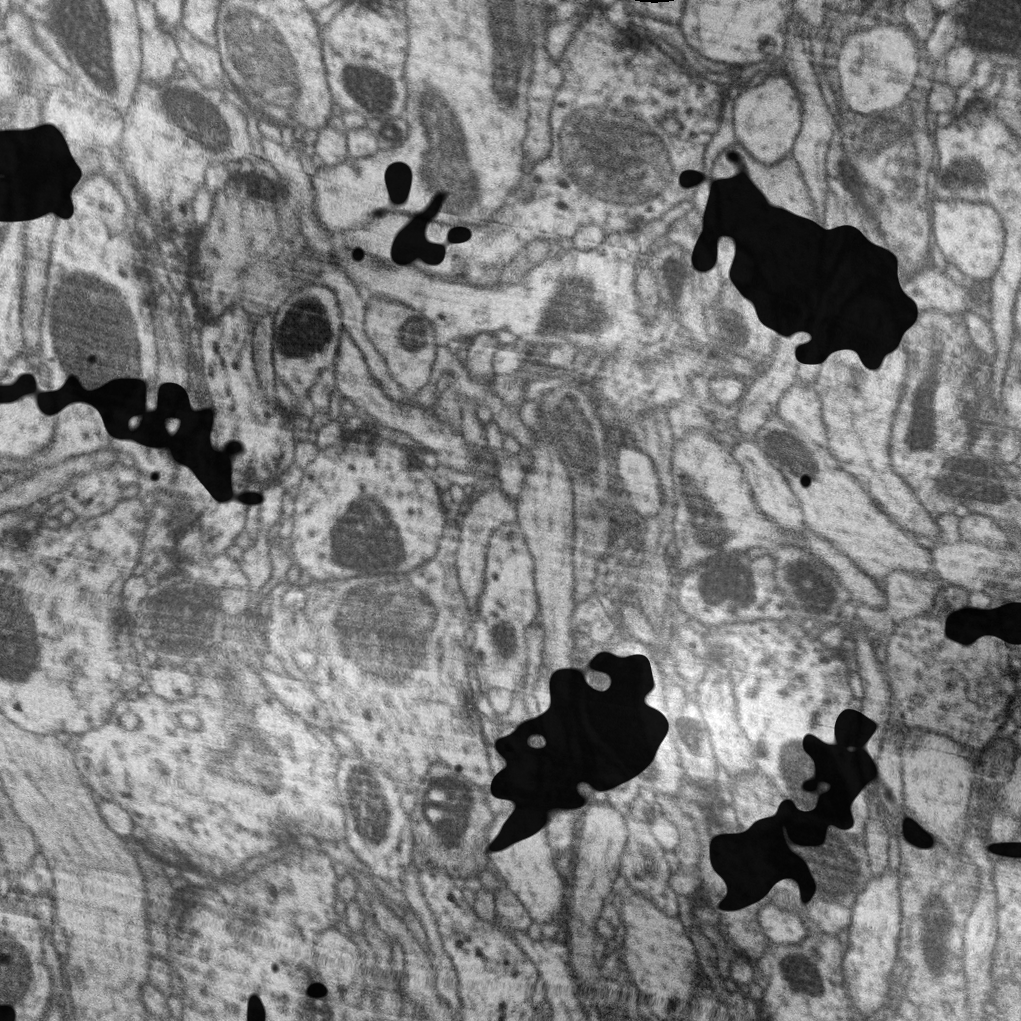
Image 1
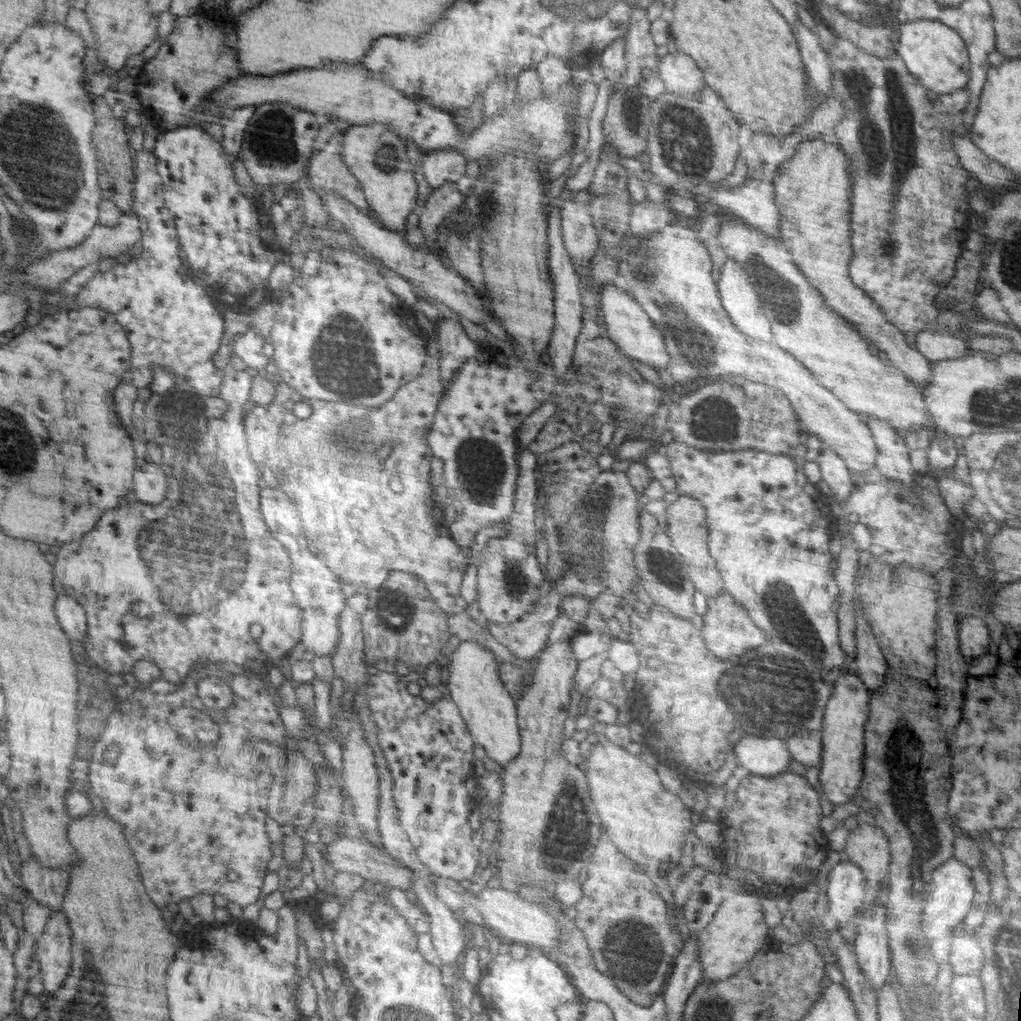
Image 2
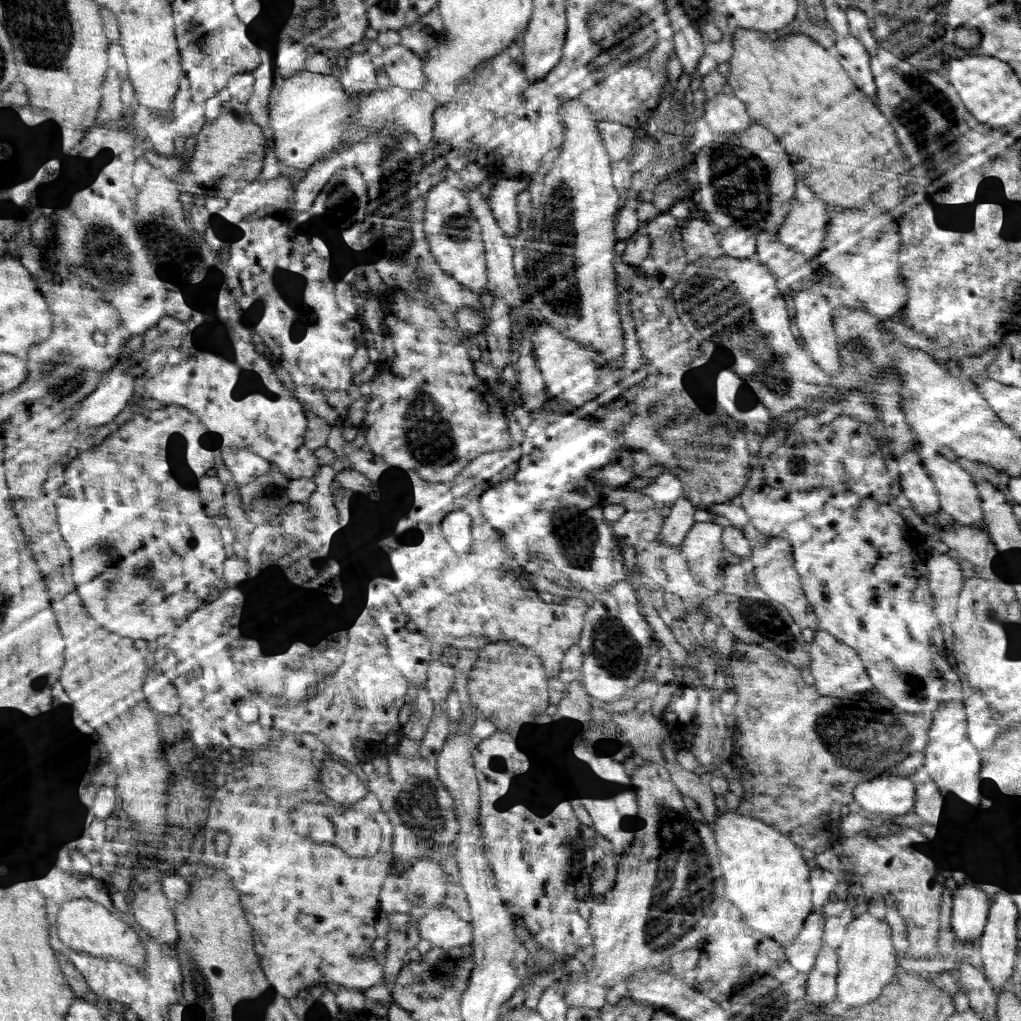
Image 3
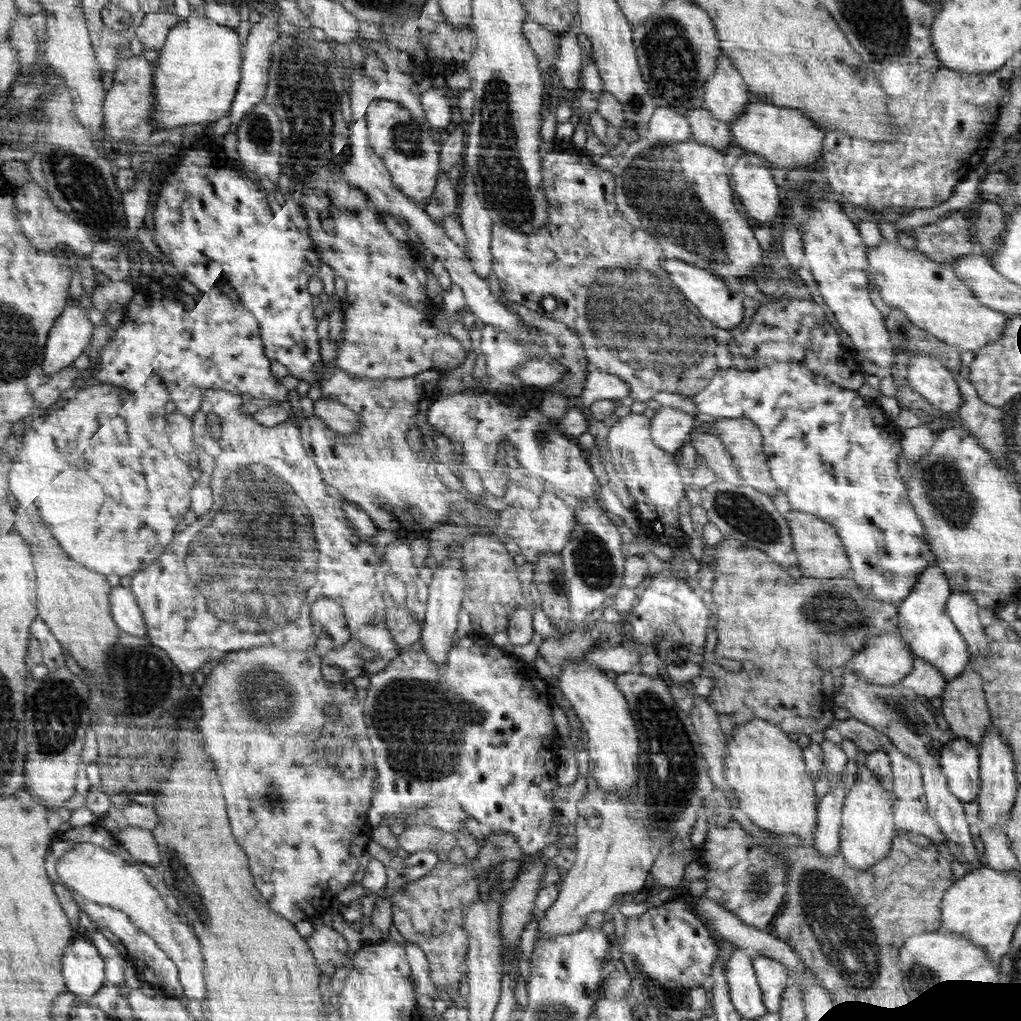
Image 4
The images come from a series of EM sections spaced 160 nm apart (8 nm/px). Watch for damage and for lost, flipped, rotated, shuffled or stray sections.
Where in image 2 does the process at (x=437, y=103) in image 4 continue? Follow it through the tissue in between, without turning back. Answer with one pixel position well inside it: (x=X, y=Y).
(x=441, y=166)

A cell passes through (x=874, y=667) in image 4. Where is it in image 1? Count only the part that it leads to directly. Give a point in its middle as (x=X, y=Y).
(x=782, y=927)

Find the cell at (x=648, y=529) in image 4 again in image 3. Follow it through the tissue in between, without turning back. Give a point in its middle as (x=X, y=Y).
(x=676, y=527)

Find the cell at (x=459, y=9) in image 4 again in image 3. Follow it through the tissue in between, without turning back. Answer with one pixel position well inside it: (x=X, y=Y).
(x=546, y=37)

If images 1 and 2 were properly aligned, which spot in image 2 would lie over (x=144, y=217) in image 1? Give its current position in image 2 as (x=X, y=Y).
(x=101, y=47)

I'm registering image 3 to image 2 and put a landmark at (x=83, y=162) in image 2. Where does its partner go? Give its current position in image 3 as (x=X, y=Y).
(x=148, y=256)

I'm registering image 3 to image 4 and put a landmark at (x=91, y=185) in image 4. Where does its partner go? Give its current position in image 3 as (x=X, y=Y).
(x=169, y=227)

